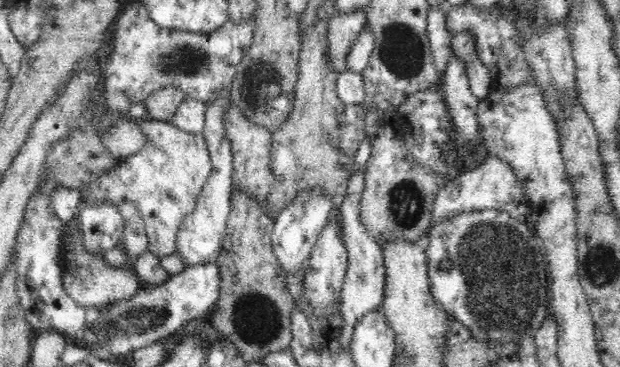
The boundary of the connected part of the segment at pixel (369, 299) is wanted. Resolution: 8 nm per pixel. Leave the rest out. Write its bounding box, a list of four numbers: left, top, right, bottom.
[337,166,386,348]

